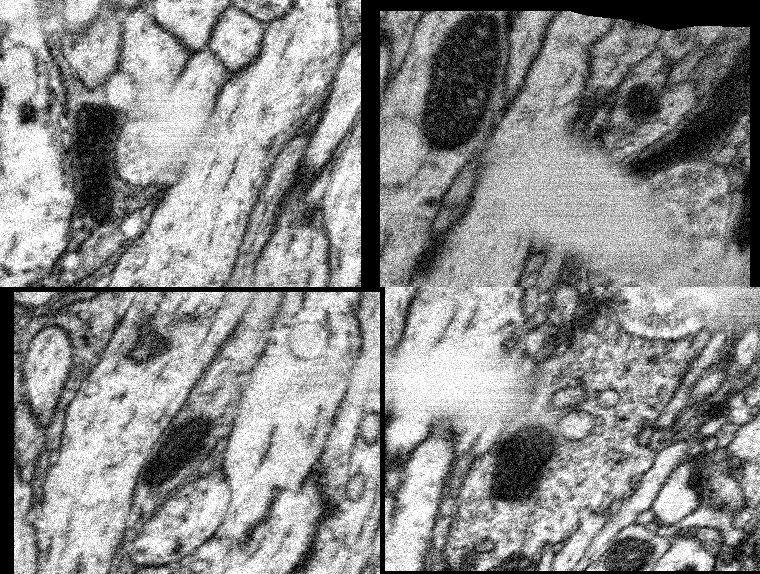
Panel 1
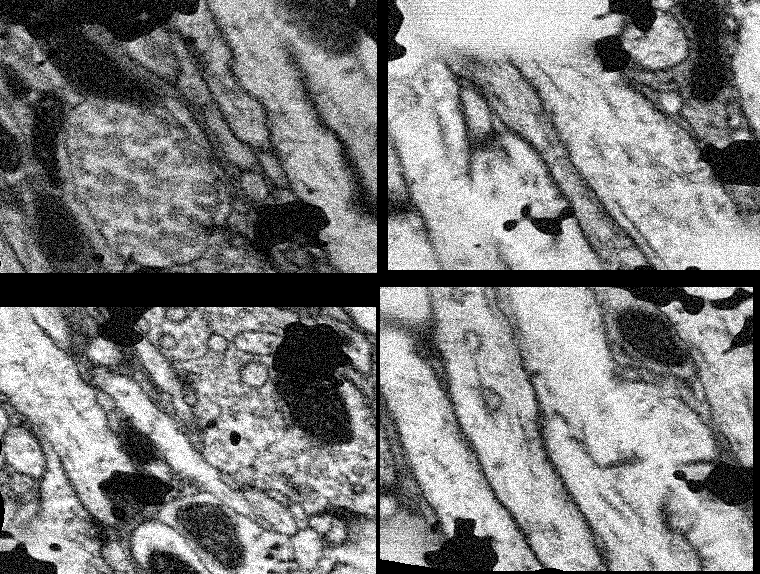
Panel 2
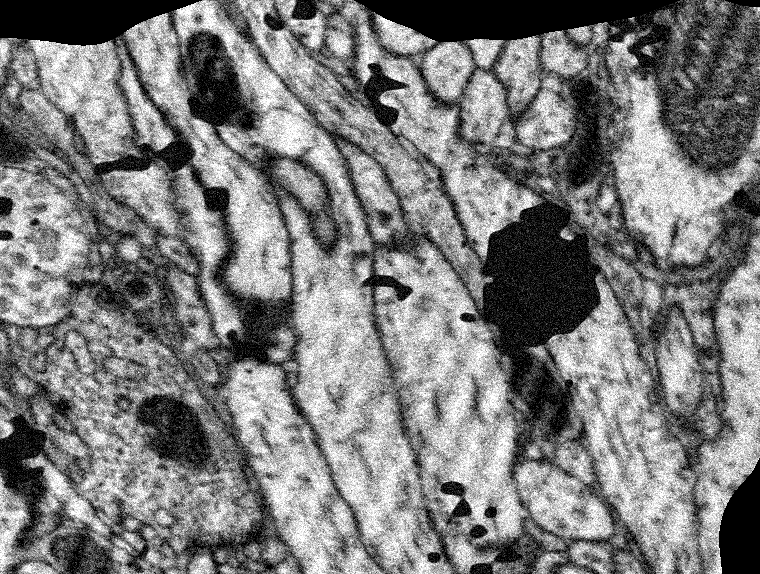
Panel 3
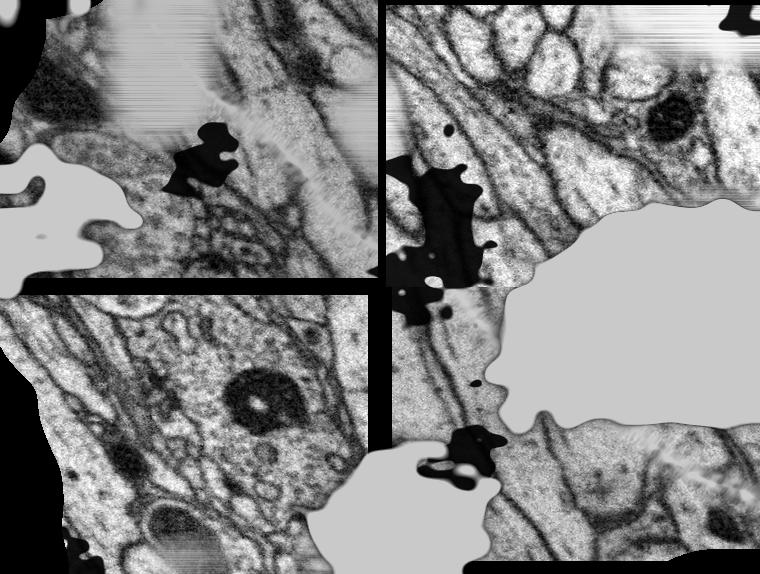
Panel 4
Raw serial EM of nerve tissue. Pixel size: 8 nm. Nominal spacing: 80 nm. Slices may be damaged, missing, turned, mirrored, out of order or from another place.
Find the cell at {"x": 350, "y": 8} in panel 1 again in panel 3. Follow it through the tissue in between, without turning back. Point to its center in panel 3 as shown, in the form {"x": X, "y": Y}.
{"x": 309, "y": 24}

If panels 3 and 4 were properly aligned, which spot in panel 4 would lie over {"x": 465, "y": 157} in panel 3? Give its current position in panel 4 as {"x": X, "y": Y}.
{"x": 552, "y": 113}

